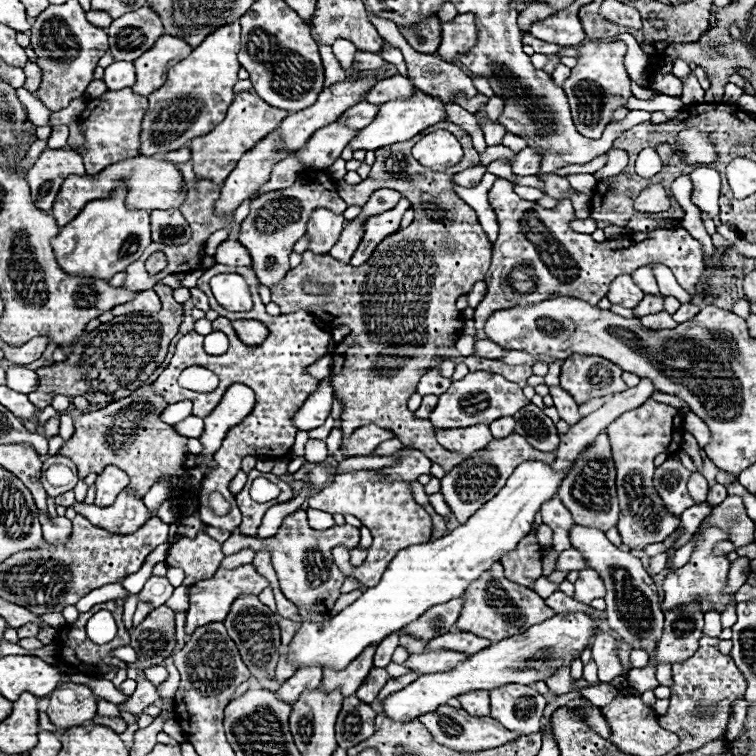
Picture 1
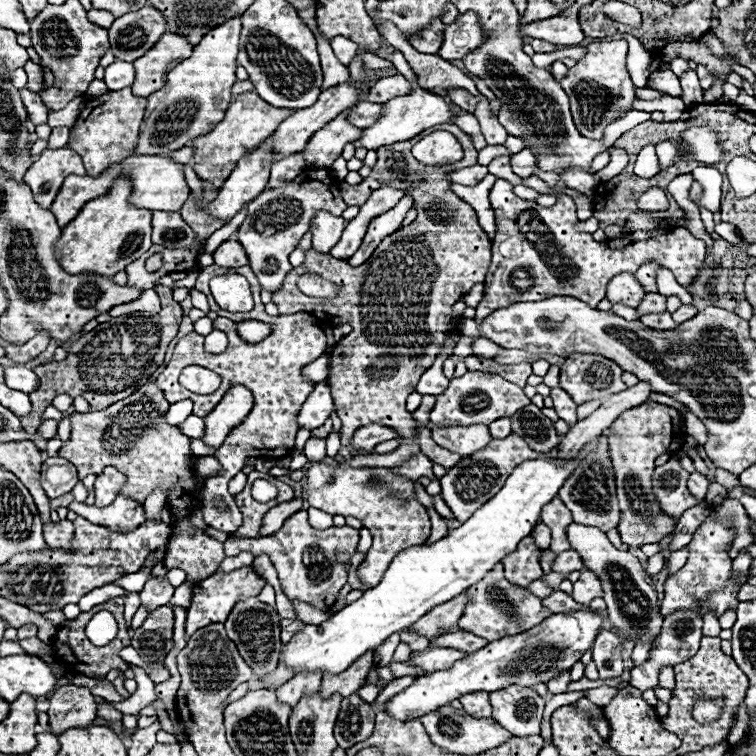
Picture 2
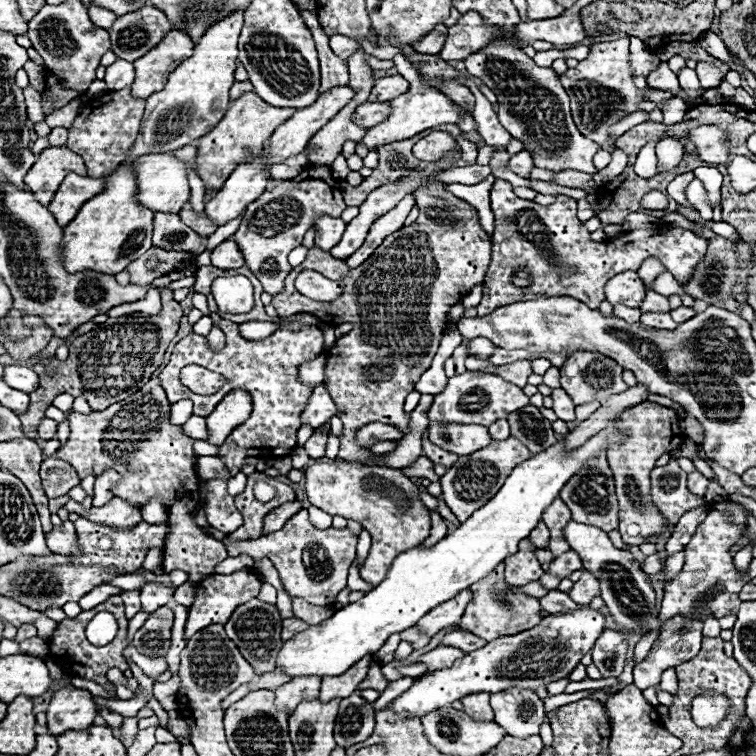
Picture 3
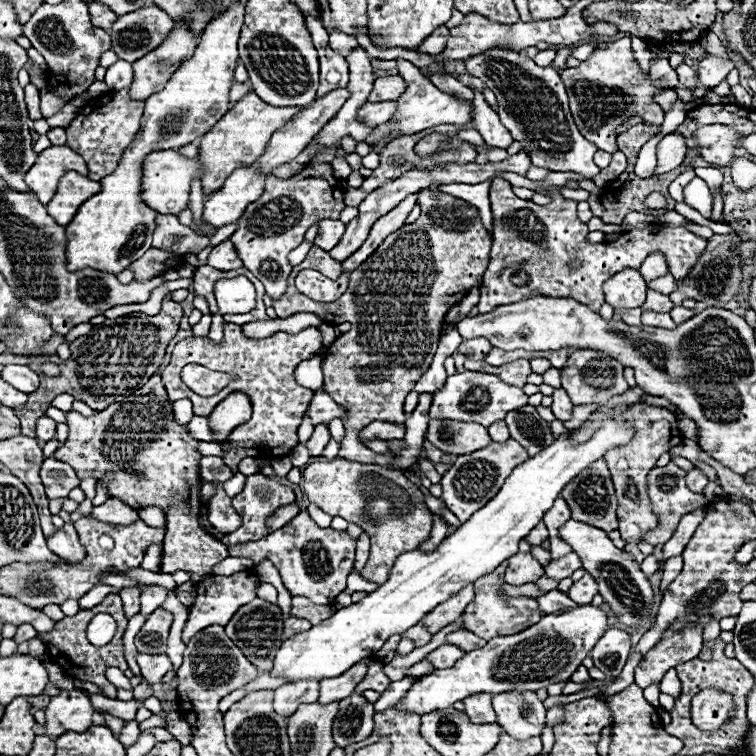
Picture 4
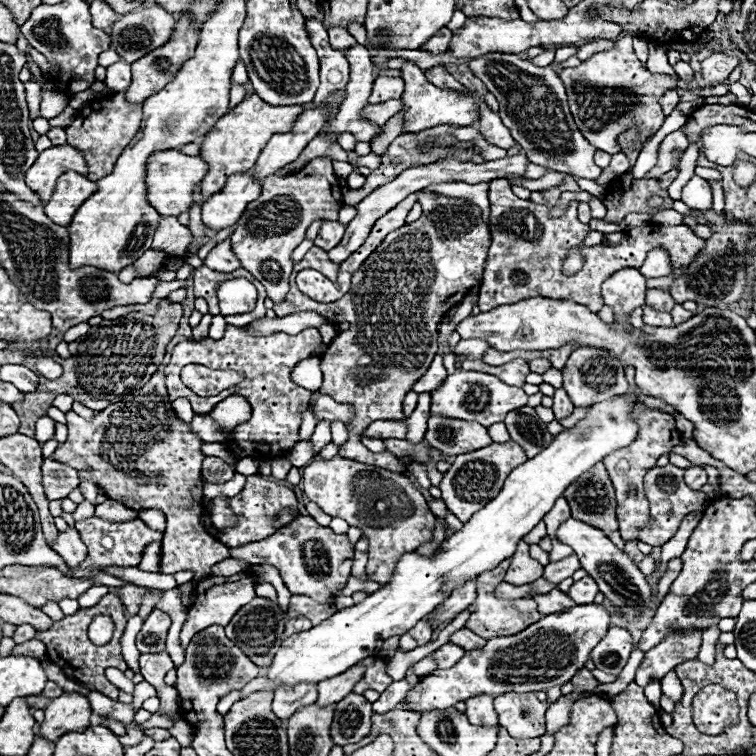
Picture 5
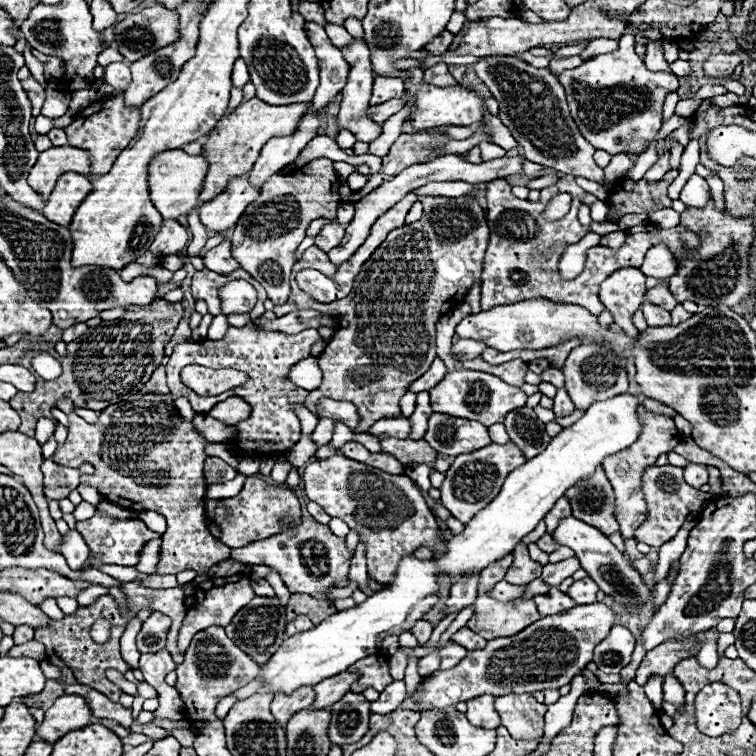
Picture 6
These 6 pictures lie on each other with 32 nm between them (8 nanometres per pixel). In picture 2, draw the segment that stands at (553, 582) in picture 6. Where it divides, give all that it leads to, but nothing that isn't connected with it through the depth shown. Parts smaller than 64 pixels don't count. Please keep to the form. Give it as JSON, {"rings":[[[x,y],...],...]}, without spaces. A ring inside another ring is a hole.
{"rings":[[[566,550],[566,552],[558,554],[558,558],[552,566],[554,572],[562,572],[564,576],[568,576],[574,570],[582,570],[582,568],[586,568],[586,566],[584,566],[584,562],[576,550]]]}

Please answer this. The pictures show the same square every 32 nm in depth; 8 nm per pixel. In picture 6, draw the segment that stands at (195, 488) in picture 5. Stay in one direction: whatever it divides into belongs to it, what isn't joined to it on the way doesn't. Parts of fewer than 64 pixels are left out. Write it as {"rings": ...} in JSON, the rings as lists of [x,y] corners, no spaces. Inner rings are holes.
{"rings":[[[158,366],[154,370],[152,378],[144,384],[144,388],[138,394],[130,394],[128,400],[122,400],[102,410],[94,424],[88,424],[74,412],[68,414],[68,420],[70,420],[68,440],[62,446],[58,446],[52,460],[70,468],[80,468],[82,464],[90,462],[94,466],[94,474],[82,474],[80,482],[86,482],[98,488],[98,492],[104,494],[106,500],[118,502],[120,506],[126,506],[128,510],[136,510],[136,512],[156,510],[164,514],[168,528],[166,528],[166,534],[162,534],[160,562],[156,570],[158,574],[178,574],[182,570],[196,570],[198,574],[208,574],[214,564],[230,558],[230,548],[210,534],[204,520],[206,518],[206,512],[204,512],[206,478],[204,478],[202,466],[206,460],[204,446],[208,442],[194,430],[192,422],[186,422],[178,416],[174,404],[170,402],[170,394],[152,394],[152,392],[166,392],[164,366]]]}

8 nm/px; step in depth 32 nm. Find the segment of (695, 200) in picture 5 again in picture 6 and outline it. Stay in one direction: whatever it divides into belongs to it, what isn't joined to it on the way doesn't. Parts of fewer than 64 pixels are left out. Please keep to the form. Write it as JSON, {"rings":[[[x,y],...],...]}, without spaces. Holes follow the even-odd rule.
{"rings":[[[694,174],[686,186],[682,188],[682,194],[680,194],[680,200],[686,204],[686,206],[694,206],[694,208],[702,208],[704,204],[710,202],[710,188],[706,184],[704,178],[700,178],[698,174]]]}

